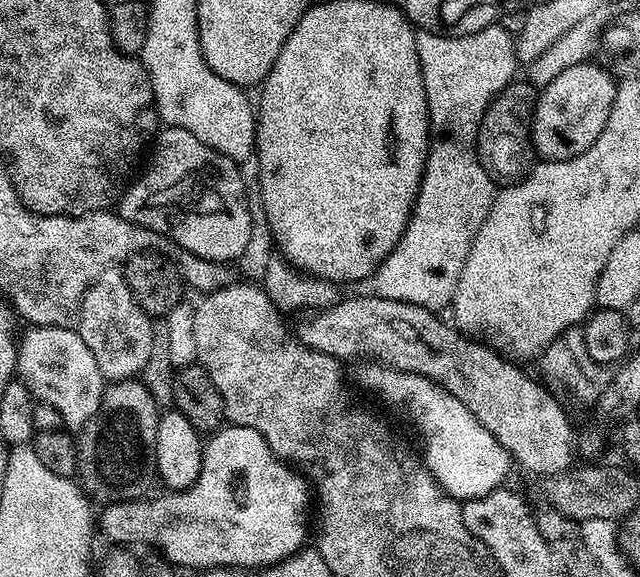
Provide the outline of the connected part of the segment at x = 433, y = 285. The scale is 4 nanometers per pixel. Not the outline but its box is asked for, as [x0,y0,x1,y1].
[369,22,517,310]

